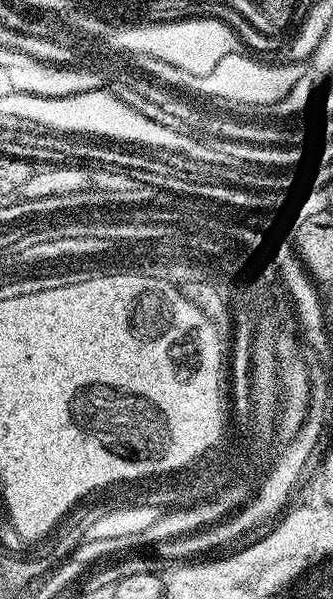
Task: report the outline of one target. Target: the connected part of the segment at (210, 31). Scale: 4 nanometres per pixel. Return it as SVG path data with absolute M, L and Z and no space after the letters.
M191 17L181 20L174 26L164 24L163 27L147 27L142 31L130 31L130 35L114 35L114 43L122 43L123 46L132 47L133 56L147 55L148 57L160 57L160 61L168 61L168 65L176 65L176 69L185 69L193 75L212 73L224 57L235 54L239 50L239 32L233 31L229 22L221 18L204 19Z

